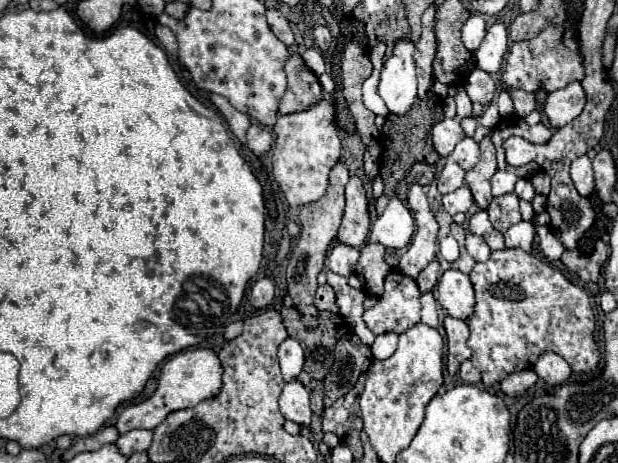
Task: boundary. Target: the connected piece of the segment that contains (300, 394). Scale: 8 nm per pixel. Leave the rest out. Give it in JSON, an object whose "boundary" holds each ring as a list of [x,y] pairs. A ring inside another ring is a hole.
{"boundary":[[[290,381],[284,385],[284,391],[280,395],[280,413],[284,419],[290,419],[298,423],[300,427],[308,427],[312,419],[312,409],[310,409],[310,397],[308,391],[300,381]]]}

